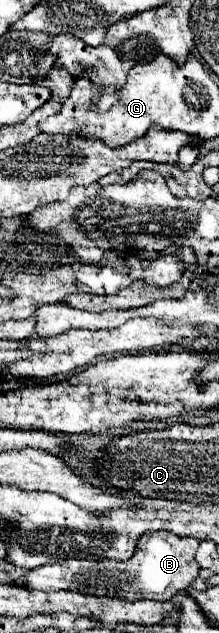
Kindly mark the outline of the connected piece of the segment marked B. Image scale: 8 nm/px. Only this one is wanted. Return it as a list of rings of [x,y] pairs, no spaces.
[[[147,532],[137,544],[137,552],[133,558],[119,562],[119,560],[75,560],[75,558],[65,558],[57,560],[53,564],[45,564],[39,568],[33,568],[27,572],[25,580],[21,582],[29,590],[45,590],[45,592],[55,592],[55,590],[73,590],[81,594],[95,594],[95,596],[109,596],[109,598],[121,598],[127,602],[135,600],[171,600],[175,594],[191,586],[191,580],[199,574],[199,566],[195,562],[195,552],[197,552],[199,540],[195,538],[179,538],[171,532]]]

